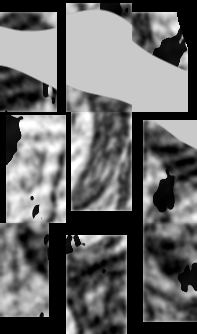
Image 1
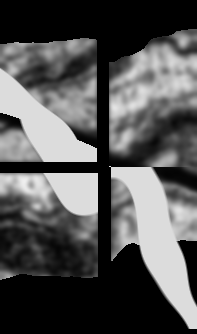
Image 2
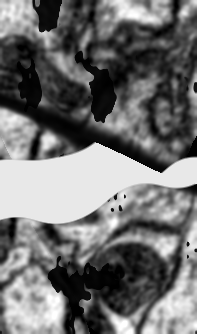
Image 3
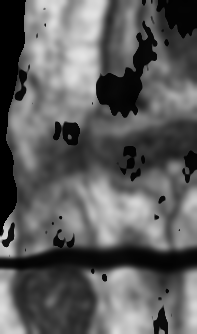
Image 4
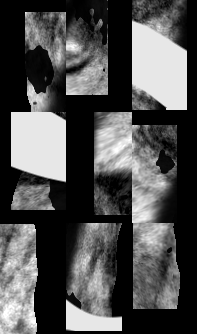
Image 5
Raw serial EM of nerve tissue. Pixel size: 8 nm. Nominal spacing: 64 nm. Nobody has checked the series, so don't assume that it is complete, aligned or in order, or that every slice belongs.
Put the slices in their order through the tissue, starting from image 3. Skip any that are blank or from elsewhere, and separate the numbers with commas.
3, 4, 5, 1, 2

